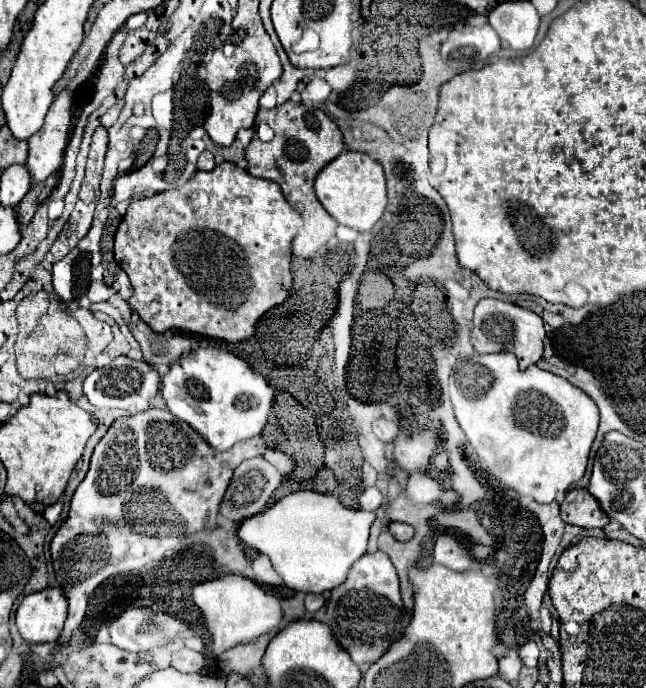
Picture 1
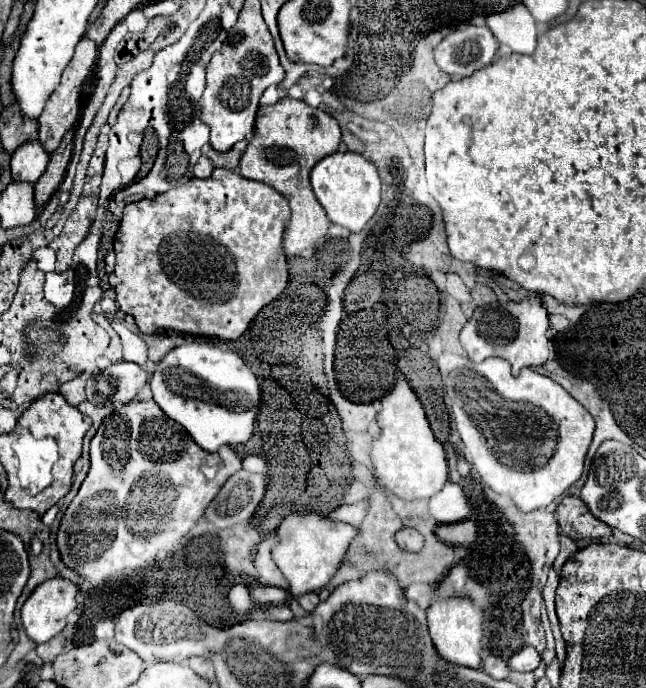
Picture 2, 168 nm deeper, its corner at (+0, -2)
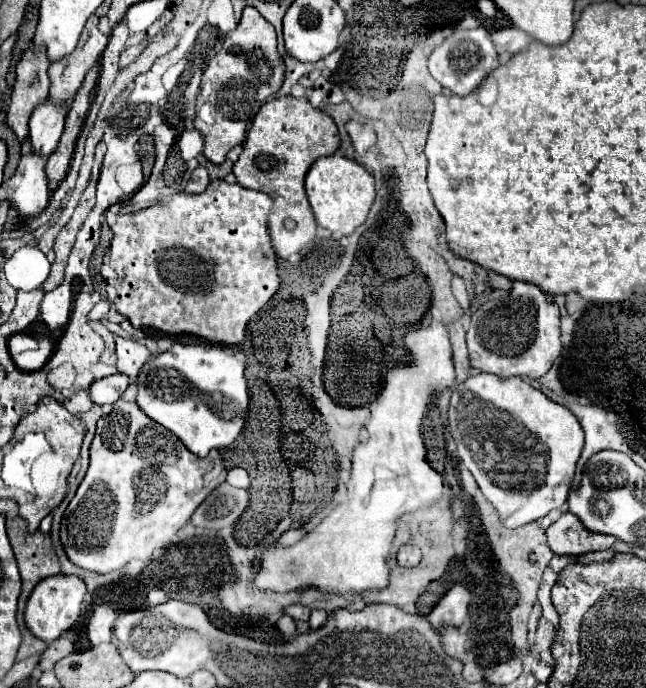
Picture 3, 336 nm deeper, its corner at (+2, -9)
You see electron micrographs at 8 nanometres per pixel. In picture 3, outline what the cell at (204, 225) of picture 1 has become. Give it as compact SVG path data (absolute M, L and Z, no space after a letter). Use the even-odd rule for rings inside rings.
M210 181L208 189L204 193L198 195L188 195L188 193L176 193L172 197L164 197L162 201L158 201L156 205L142 209L138 213L128 213L128 215L120 215L116 225L112 227L114 231L114 239L110 245L110 267L116 271L116 277L112 279L112 285L116 289L116 297L114 297L114 307L118 313L122 313L124 317L128 317L128 321L136 327L136 329L144 329L144 327L154 327L162 333L168 335L178 335L178 333L192 333L192 335L200 335L208 341L214 343L224 343L224 345L238 345L244 339L244 331L248 321L272 299L272 295L278 291L280 279L278 279L278 267L276 267L276 253L272 249L272 241L268 235L268 213L272 207L272 199L266 193L260 191L252 191L252 189L244 189L238 183L230 185L226 181Z

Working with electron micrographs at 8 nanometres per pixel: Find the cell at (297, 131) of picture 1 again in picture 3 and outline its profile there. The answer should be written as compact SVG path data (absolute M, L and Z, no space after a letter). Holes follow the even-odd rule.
M276 97L274 101L262 105L258 115L252 121L248 139L238 161L232 167L236 183L246 189L258 189L272 197L274 205L268 219L268 231L272 245L278 257L286 259L292 253L298 253L306 243L316 235L316 221L310 209L310 203L304 193L304 177L320 155L332 155L340 145L338 129L332 117L324 111L314 109L306 97ZM284 219L294 219L296 227L292 231L284 229Z

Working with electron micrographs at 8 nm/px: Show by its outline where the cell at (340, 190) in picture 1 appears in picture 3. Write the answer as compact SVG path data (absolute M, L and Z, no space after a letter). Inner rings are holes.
M344 155L320 157L306 173L306 195L320 227L336 235L350 235L366 221L368 209L374 203L374 177L360 163Z

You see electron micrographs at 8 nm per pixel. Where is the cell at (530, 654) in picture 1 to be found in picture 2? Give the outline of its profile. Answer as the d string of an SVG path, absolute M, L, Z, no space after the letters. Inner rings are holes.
M524 646L520 652L516 652L516 654L508 660L508 664L510 664L512 670L532 672L532 670L536 670L541 660L541 654L534 646Z

